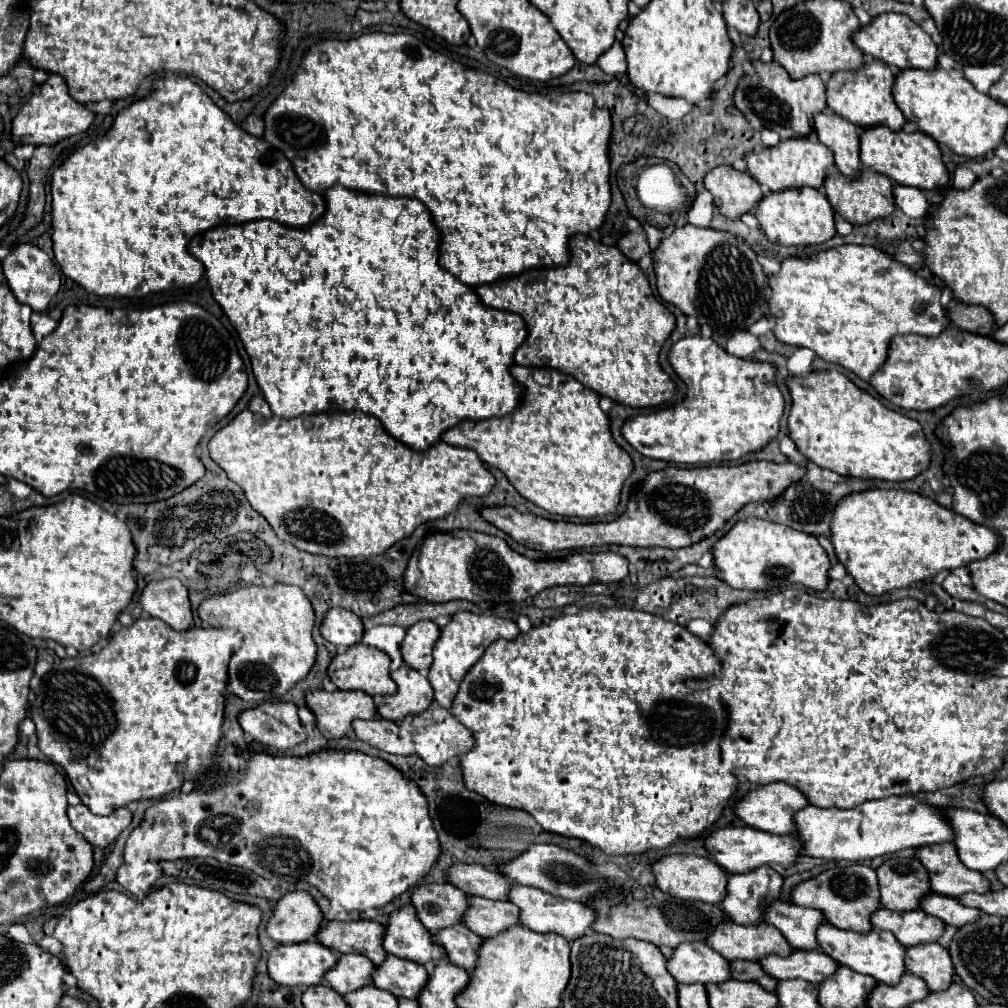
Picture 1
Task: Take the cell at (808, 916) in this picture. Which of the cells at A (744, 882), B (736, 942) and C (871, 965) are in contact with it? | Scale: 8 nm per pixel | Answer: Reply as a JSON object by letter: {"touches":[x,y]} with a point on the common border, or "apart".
{"A":{"touches":[765,907]},"B":{"touches":[780,932]},"C":{"touches":[816,934]}}

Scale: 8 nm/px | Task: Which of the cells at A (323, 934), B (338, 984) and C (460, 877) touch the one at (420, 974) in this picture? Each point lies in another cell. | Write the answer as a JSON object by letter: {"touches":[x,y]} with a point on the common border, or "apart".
{"A":{"touches":[382,959]},"B":{"touches":[372,973]},"C":"apart"}

